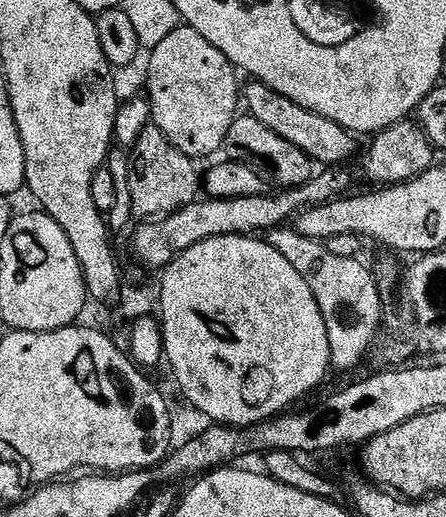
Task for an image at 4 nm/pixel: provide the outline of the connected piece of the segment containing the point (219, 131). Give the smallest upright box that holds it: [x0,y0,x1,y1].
[145,26,241,158]

